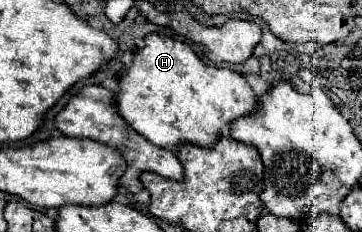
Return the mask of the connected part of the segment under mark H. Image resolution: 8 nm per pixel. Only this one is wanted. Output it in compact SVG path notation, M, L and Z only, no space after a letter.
M148 33L144 47L132 53L132 67L118 77L114 107L130 127L158 147L176 147L184 141L212 147L234 119L254 111L256 101L240 73L206 65L184 41Z

